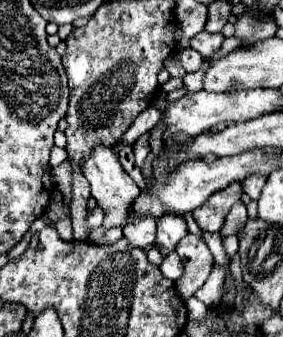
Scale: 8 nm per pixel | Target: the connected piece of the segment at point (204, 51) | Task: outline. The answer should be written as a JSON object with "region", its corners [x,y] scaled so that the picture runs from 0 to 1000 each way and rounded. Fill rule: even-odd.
{"region":[[[703,95],[689,113],[675,113],[668,136],[689,142],[717,172],[746,172],[760,148],[781,142],[795,107],[788,101],[739,101],[739,95]]]}

